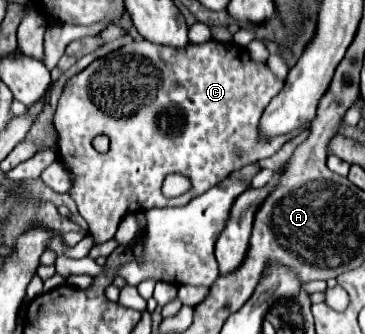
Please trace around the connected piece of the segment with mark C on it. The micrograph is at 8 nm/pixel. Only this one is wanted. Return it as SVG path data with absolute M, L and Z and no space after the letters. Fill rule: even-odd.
M138 40L94 60L88 68L72 76L60 94L54 126L58 132L60 160L72 176L72 188L68 194L76 202L80 216L88 222L90 236L94 236L96 244L110 240L124 216L150 210L154 206L184 206L192 196L204 194L222 182L230 172L278 152L280 146L296 134L288 134L288 138L262 140L258 134L258 120L280 88L282 82L272 76L266 64L256 66L246 48L216 40L188 44L184 48L158 46L150 40ZM96 134L106 134L110 138L110 150L106 154L98 154L92 148L92 138ZM168 174L182 174L190 178L192 188L182 196L166 198L162 194L162 182Z

